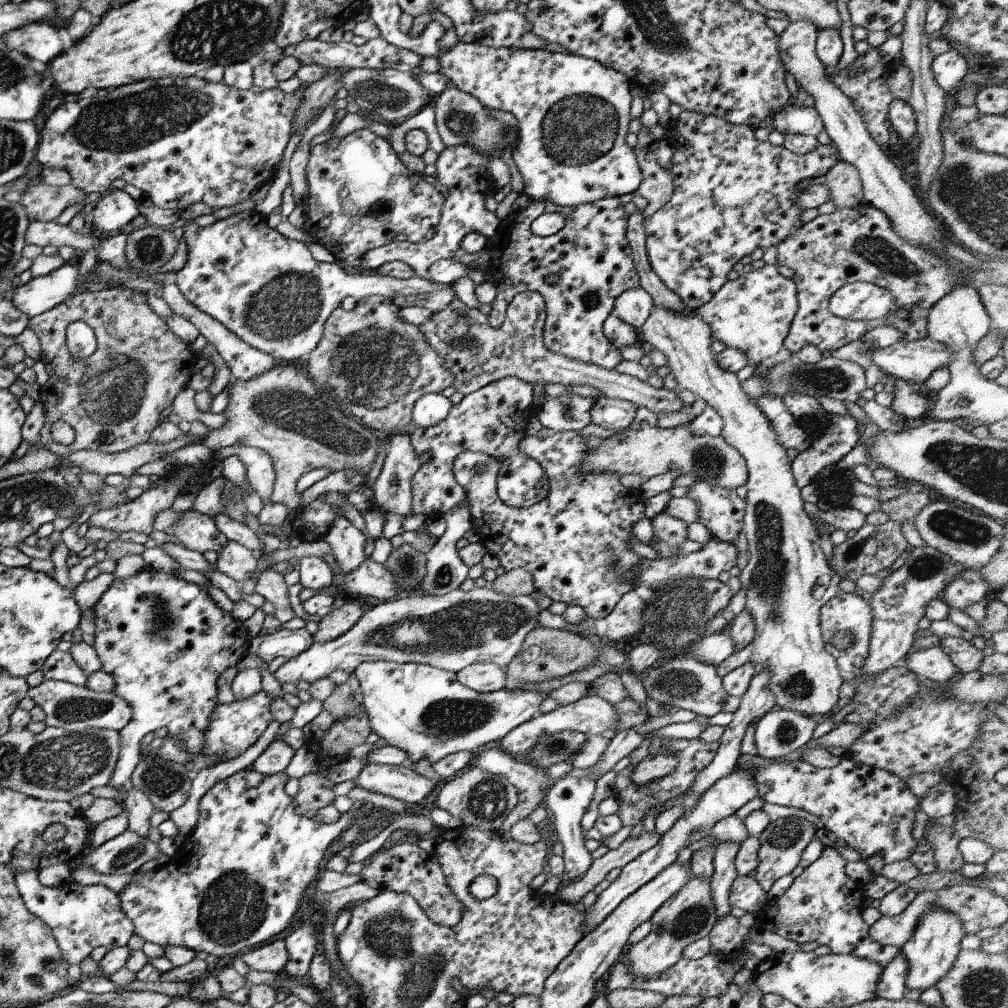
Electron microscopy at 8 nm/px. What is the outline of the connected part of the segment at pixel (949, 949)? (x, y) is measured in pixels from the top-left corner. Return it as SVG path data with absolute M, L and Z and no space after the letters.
M943 907L926 910L919 918L911 936L899 948L908 962L908 975L905 986L907 991L912 988L925 990L935 983L952 967L953 961L960 951L959 941L964 930L960 918Z

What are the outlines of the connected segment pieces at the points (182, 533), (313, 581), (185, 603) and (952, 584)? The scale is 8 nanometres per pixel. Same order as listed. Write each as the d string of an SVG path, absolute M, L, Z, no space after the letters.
M167 507L156 512L152 530L165 532L177 538L177 542L187 550L201 554L206 550L218 553L228 541L228 538L217 530L210 516L193 508L175 512L171 507Z
M316 556L302 557L296 561L295 568L299 572L299 584L302 588L321 590L334 586L335 576L321 558Z
M143 568L137 574L132 577L120 580L113 579L112 583L109 583L105 592L101 595L101 598L92 606L94 612L94 634L90 637L92 639L91 645L98 656L101 670L109 674L113 679L114 687L112 693L119 698L122 698L131 709L131 716L129 722L118 730L119 733L119 750L118 757L111 773L110 779L107 781L107 785L113 786L113 788L123 788L130 780L131 773L140 759L139 742L141 738L157 728L166 728L168 730L167 736L173 738L183 738L185 742L185 751L187 753L200 754L203 744L203 733L206 731L207 723L210 720L210 714L217 706L215 698L215 681L223 670L230 666L235 666L241 658L247 654L248 641L243 634L242 621L235 620L228 612L223 611L219 606L213 603L213 600L205 592L205 588L199 585L188 583L177 575L156 571L151 568Z
M963 569L945 583L941 600L947 606L963 611L968 604L983 600L988 591L988 584L977 571Z

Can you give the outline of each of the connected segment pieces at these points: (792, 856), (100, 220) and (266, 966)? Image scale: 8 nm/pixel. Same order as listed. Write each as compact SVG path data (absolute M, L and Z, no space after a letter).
M802 817L778 818L765 827L757 836L759 848L757 851L758 863L754 869L754 879L759 883L762 891L767 894L775 880L788 875L797 866L800 856L807 843L814 838L814 826Z
M109 187L95 201L90 211L91 228L99 232L117 233L138 214L138 203L129 197L121 188Z
M275 940L243 952L240 959L245 962L249 970L277 974L282 971L287 957L289 956L283 940Z

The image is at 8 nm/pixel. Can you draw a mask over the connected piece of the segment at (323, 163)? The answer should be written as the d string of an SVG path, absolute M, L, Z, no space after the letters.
M366 127L353 131L340 139L339 145L333 150L323 146L324 143L309 149L308 161L305 167L307 195L302 202L306 219L304 220L302 229L311 236L312 242L323 244L334 256L335 260L340 260L345 264L358 266L361 269L367 270L362 266L362 256L375 247L380 247L381 245L386 245L387 243L393 243L395 241L422 243L429 240L435 234L436 226L439 222L440 210L444 201L444 196L440 195L440 192L431 184L430 180L420 173L411 173L411 171L399 161L399 158L393 149L391 149L389 143L384 138L375 135L375 133L371 132Z

